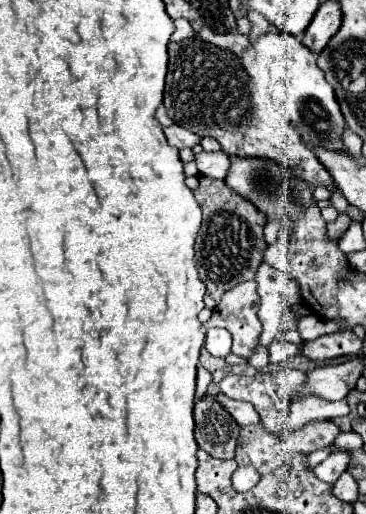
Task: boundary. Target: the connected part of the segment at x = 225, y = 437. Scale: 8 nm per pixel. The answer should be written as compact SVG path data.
M208 392L204 398L196 400L194 420L194 438L204 452L220 460L234 458L240 426L216 400L216 394Z

